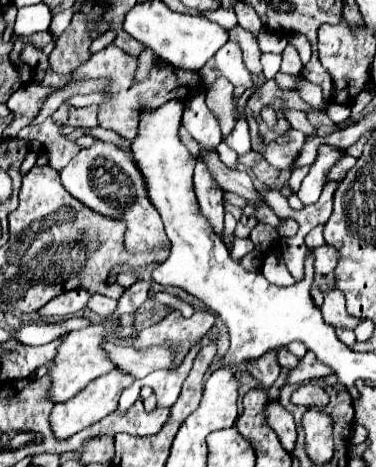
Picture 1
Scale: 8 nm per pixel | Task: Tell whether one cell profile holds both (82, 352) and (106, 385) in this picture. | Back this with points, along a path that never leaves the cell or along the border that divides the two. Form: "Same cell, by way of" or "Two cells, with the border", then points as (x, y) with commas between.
Two cells, with the border (54, 405), (72, 400), (73, 396), (79, 395), (79, 392), (82, 392), (87, 387), (87, 384), (99, 379), (99, 376), (112, 372), (114, 369)

